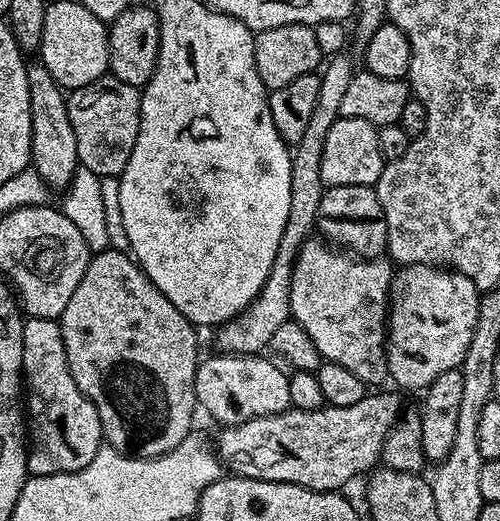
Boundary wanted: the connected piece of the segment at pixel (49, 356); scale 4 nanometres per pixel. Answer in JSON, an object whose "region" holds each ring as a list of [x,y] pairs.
{"region":[[[26,317],[22,322],[22,376],[24,401],[28,406],[28,448],[26,472],[29,476],[75,473],[103,448],[104,438],[96,407],[76,387],[68,371],[62,326],[57,320]]]}

